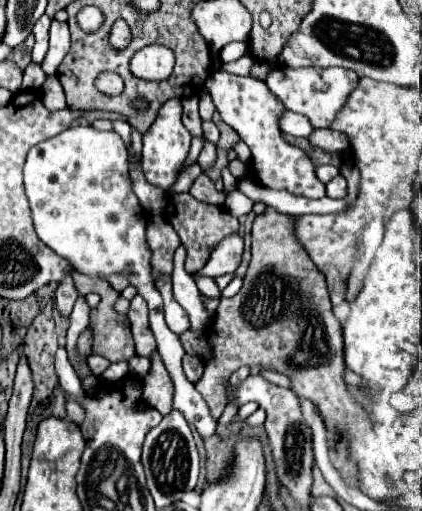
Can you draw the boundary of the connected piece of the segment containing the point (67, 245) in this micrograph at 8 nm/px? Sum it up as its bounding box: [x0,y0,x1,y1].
[25,126,217,438]

